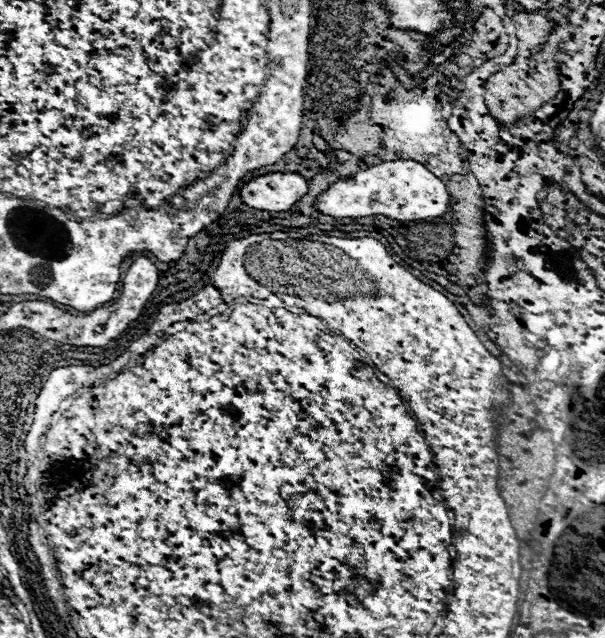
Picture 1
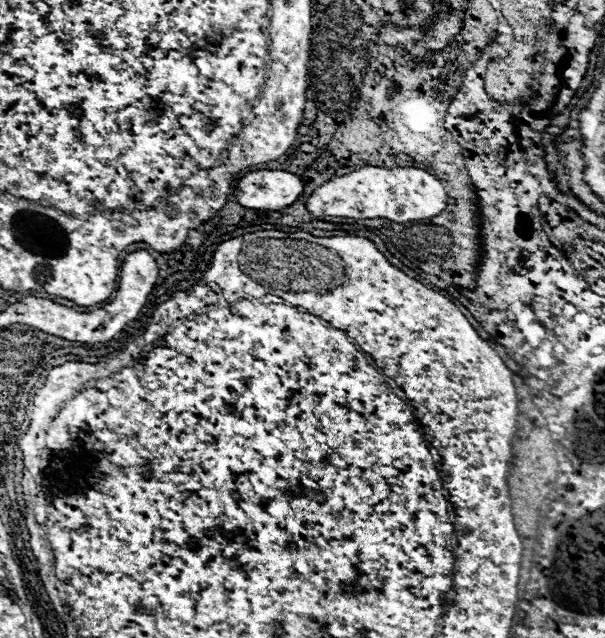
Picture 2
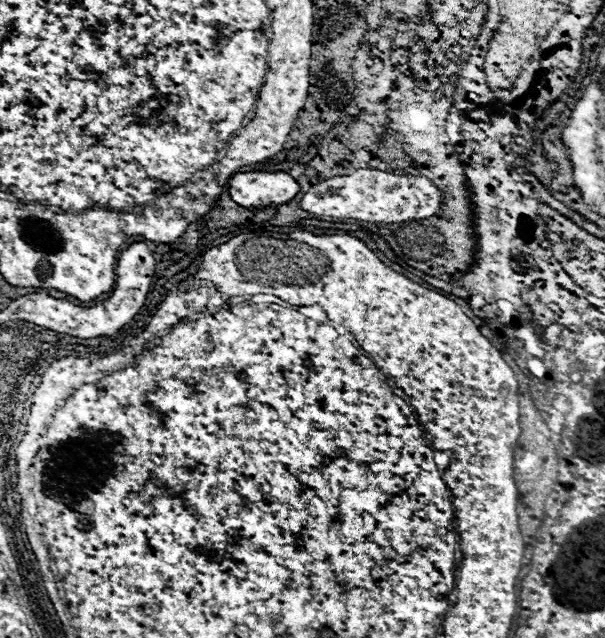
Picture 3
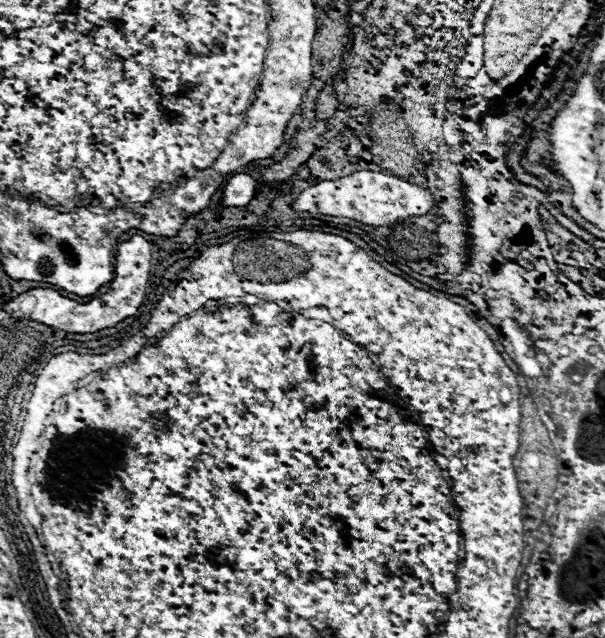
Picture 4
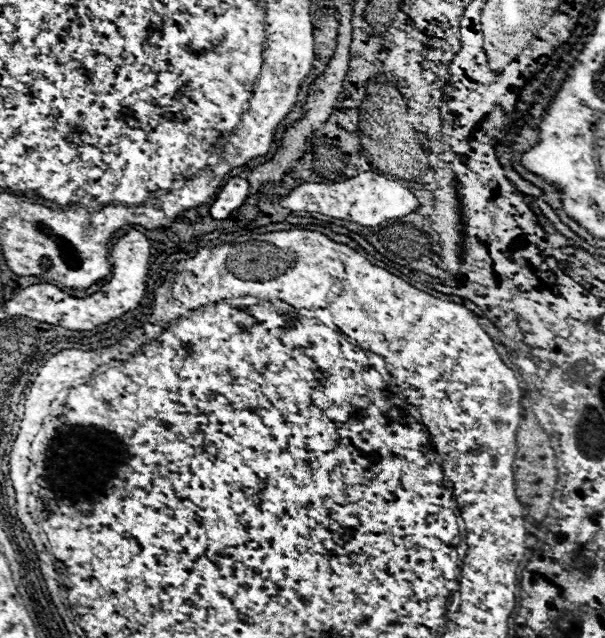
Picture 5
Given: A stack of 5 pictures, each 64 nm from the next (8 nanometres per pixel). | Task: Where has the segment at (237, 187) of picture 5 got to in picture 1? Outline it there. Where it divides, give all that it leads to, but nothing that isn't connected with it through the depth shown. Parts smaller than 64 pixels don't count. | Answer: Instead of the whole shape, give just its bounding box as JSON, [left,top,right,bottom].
[240,174,308,212]

